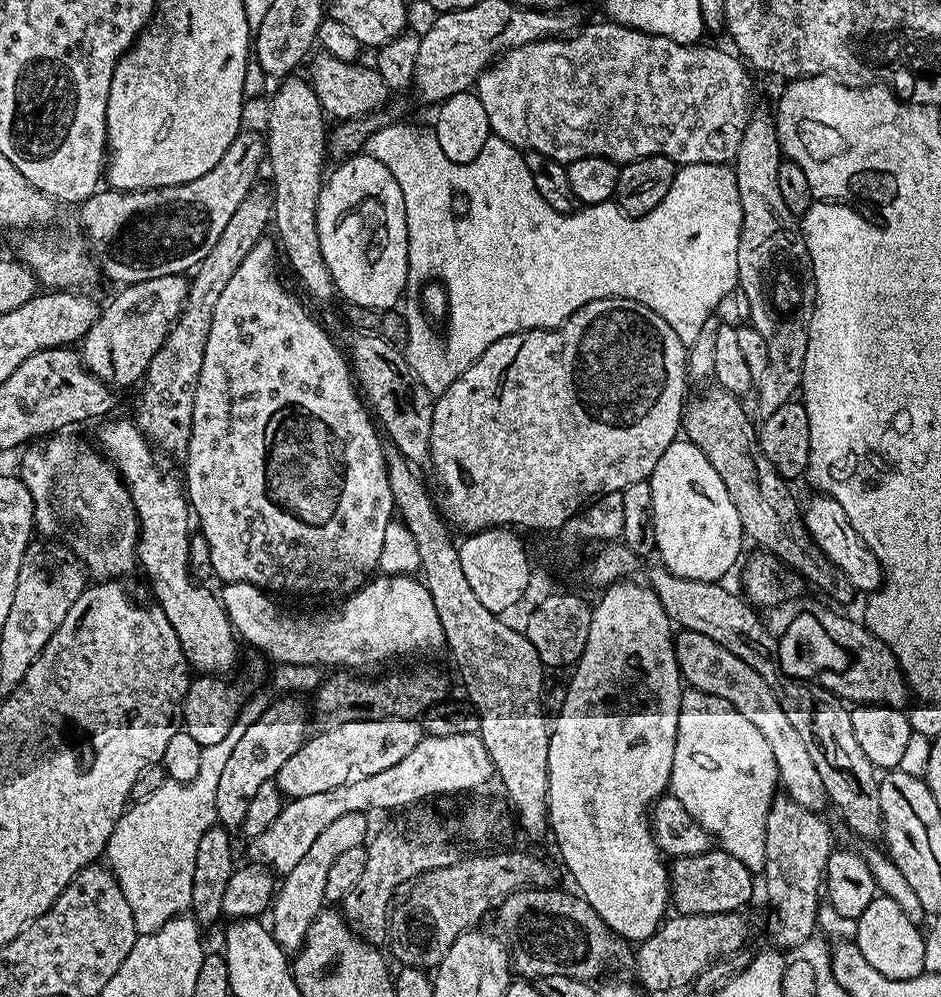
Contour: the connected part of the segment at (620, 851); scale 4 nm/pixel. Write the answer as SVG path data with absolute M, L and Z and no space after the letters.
M625 578L609 584L603 589L600 601L595 601L590 622L590 638L586 642L586 650L582 658L574 666L576 672L568 684L568 693L560 704L560 713L556 720L551 721L550 754L548 755L548 822L551 835L556 835L556 844L560 847L558 853L563 867L572 875L577 884L579 895L591 906L608 929L615 932L625 942L643 942L650 939L660 929L670 908L670 885L668 882L669 865L666 857L656 844L652 833L650 813L658 797L669 791L672 782L672 767L674 766L674 742L678 738L678 714L680 713L680 697L682 695L682 677L680 667L676 661L674 647L674 625L669 620L666 610L662 610L662 602L658 602L658 594L647 583L639 584L636 578Z

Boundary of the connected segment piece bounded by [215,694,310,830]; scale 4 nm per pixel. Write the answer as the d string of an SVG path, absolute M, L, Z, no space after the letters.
M292 694L277 697L277 700L259 716L258 722L246 728L241 741L234 746L217 787L216 819L223 827L229 830L243 827L249 799L263 782L275 779L286 759L291 754L296 754L308 739L310 712L307 703L304 704L298 698L301 697Z

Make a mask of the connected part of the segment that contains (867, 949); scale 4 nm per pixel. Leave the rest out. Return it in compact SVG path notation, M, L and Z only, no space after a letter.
M877 894L874 902L866 906L866 910L855 921L856 936L854 943L858 950L862 950L866 962L878 970L878 974L886 974L886 978L895 980L909 980L925 975L924 968L924 937L925 933L920 932L921 925L910 919L906 910L894 902L894 898Z

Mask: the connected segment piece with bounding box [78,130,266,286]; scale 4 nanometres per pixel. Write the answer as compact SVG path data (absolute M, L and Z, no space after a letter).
M241 130L226 154L222 154L218 166L206 170L202 178L133 192L95 192L79 205L78 211L99 271L117 280L120 286L191 273L214 250L214 242L222 238L222 230L226 230L234 210L257 183L256 175L265 160L265 137Z

